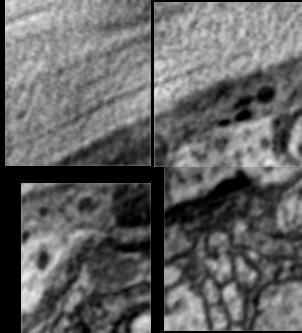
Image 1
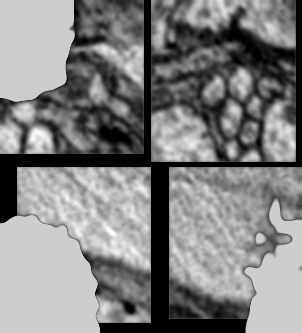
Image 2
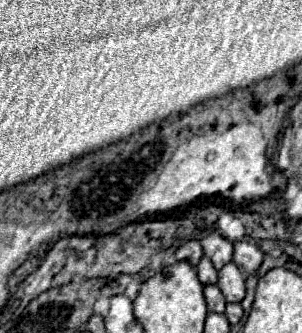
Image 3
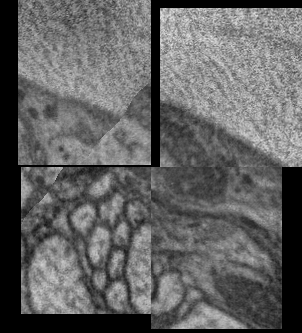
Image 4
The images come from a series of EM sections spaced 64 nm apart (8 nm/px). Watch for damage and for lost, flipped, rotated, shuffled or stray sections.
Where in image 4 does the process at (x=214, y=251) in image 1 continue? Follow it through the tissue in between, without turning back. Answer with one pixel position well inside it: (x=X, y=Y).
(x=136, y=211)

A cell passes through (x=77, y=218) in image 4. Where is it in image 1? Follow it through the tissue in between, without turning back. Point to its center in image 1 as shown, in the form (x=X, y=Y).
(x=244, y=273)

